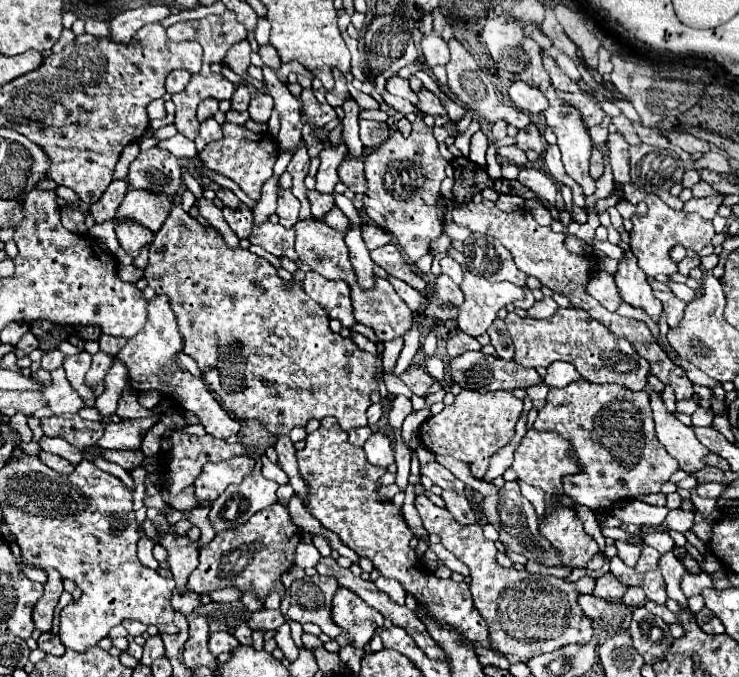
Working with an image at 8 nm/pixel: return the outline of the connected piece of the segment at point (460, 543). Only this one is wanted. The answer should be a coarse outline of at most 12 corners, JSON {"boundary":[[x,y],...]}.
{"boundary":[[417,496],[469,566],[491,650],[533,658],[591,640],[573,582],[501,568],[479,524]]}

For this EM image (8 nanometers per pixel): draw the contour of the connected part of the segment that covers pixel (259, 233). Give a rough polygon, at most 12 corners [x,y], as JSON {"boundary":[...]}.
{"boundary":[[253,224],[247,238],[273,256],[297,260],[295,230]]}

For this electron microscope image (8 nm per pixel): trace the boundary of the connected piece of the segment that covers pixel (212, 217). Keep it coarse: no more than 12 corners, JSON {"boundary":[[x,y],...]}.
{"boundary":[[197,198],[195,206],[227,244],[239,246],[239,238],[231,232],[211,200]]}

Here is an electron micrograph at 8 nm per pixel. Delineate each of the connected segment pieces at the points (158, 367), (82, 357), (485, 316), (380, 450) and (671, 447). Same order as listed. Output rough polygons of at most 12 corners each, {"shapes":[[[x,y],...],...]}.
{"shapes":[[[167,296],[119,358],[135,392],[157,390],[199,416],[207,434],[239,432],[203,378],[185,372]],[[91,354],[67,356],[63,362],[69,384],[85,406],[95,406],[95,394],[85,384]],[[469,270],[457,310],[461,332],[477,338],[499,308],[521,300],[511,282]],[[373,432],[363,444],[367,460],[387,468],[395,462],[391,440]],[[651,390],[657,438],[687,474],[705,466],[709,450],[693,428],[665,410]]]}

